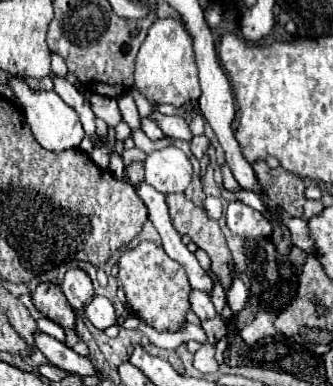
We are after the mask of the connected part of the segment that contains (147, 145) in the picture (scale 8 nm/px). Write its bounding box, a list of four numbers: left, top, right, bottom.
[132,130,172,154]

